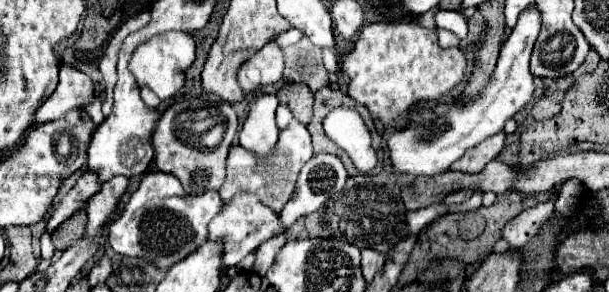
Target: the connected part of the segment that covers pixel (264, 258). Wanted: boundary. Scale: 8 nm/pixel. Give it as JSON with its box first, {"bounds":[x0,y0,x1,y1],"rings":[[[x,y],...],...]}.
{"bounds":[253,233,287,275],"rings":[[[285,233],[279,235],[279,237],[273,237],[269,239],[265,245],[261,245],[255,253],[255,263],[253,263],[253,271],[257,275],[265,275],[265,271],[269,269],[269,265],[273,265],[275,261],[275,255],[279,253],[279,249],[285,245],[287,237]]]}

